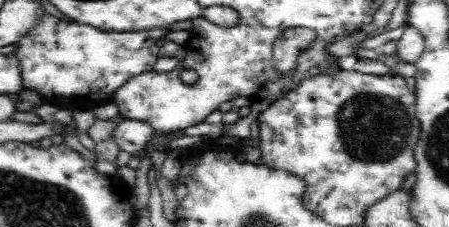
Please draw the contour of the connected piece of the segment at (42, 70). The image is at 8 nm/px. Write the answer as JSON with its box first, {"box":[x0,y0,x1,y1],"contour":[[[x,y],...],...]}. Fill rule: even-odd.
{"box":[16,17,193,110],"contour":[[[46,17],[42,25],[35,25],[17,41],[19,48],[16,54],[20,62],[20,71],[25,89],[34,90],[50,104],[59,108],[71,110],[95,110],[98,106],[114,101],[116,91],[128,83],[133,76],[141,72],[154,72],[158,57],[150,54],[148,47],[154,45],[158,39],[164,37],[168,31],[186,30],[193,28],[193,20],[186,19],[180,23],[170,24],[166,28],[153,28],[150,31],[134,32],[106,32],[88,24],[76,23],[74,20],[66,22],[54,17]]]}

